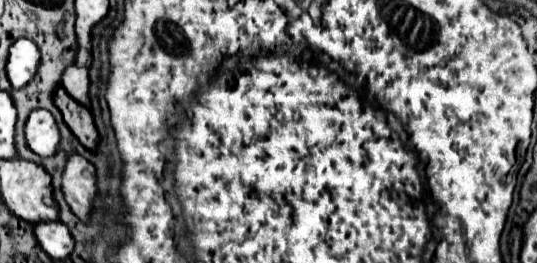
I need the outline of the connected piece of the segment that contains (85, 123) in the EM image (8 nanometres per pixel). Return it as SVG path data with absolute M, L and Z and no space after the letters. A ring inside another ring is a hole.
M58 86L58 90L54 90L54 104L62 112L62 118L64 118L66 126L72 130L72 134L88 150L94 150L98 144L98 132L96 132L90 110L86 106L82 106L80 102L76 102L74 98L70 98L62 86Z

